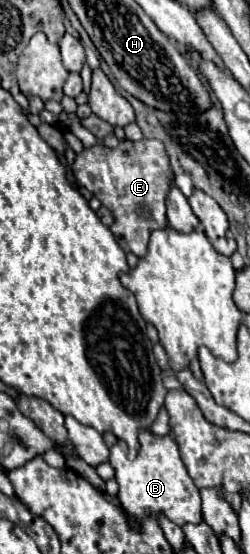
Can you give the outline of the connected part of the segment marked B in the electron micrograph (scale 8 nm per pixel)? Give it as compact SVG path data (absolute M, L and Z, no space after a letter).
M140 432L140 452L136 458L128 458L128 446L124 442L116 442L110 448L110 464L116 470L116 482L120 484L118 500L122 508L144 520L146 514L158 518L160 514L168 520L176 522L178 526L202 522L200 514L200 492L194 486L192 478L188 476L186 466L180 460L178 444L170 436L152 436L152 432Z

